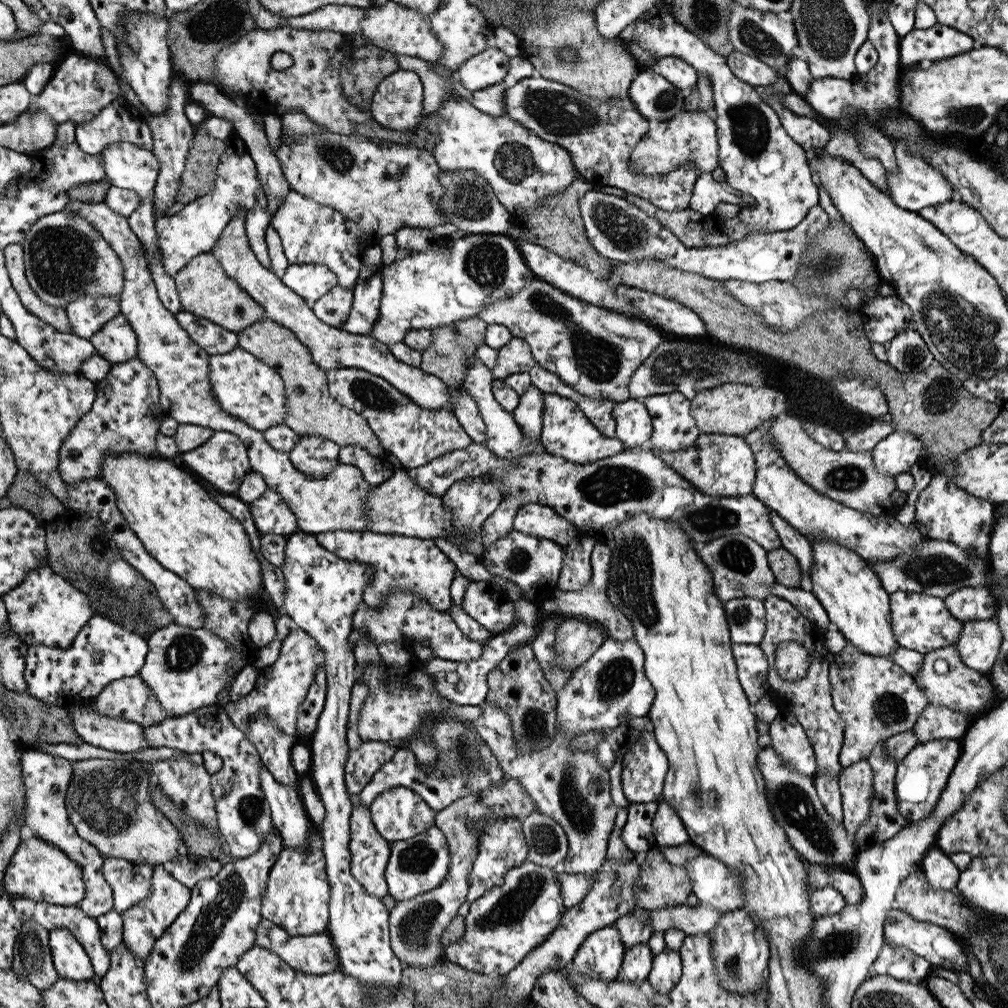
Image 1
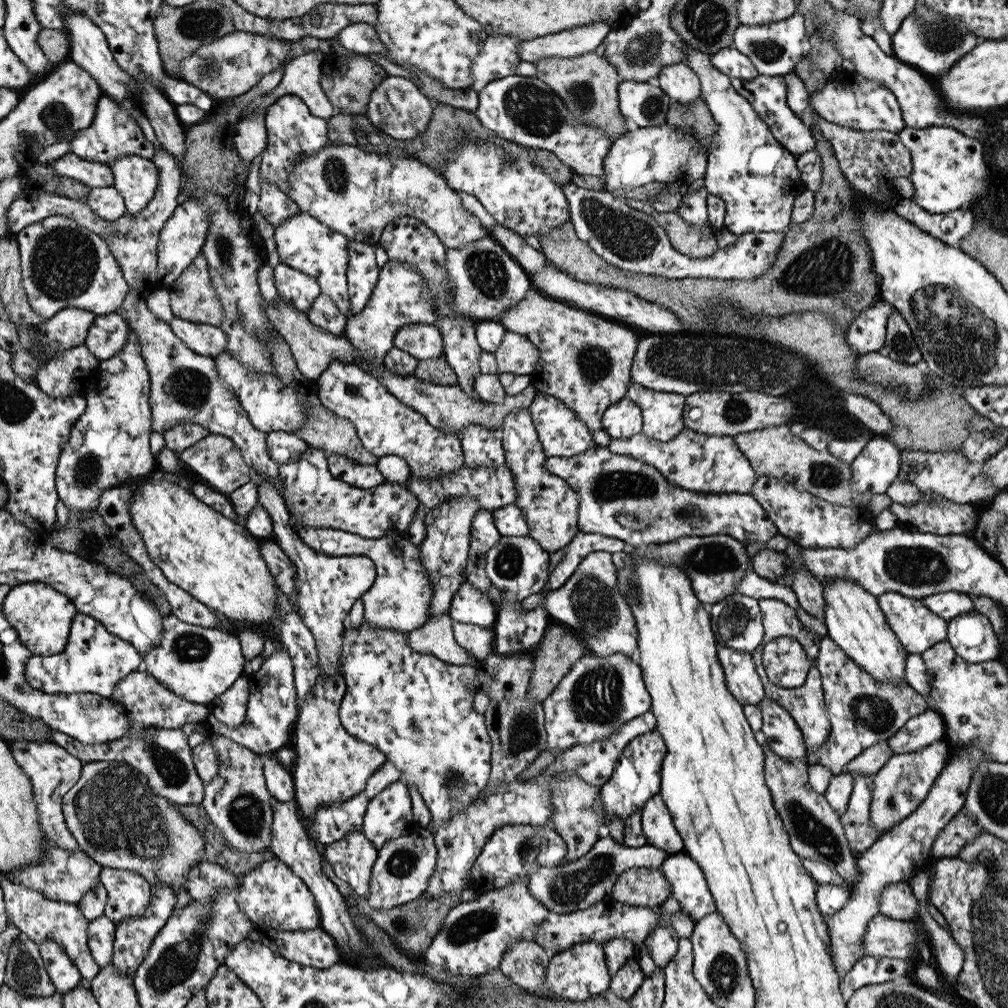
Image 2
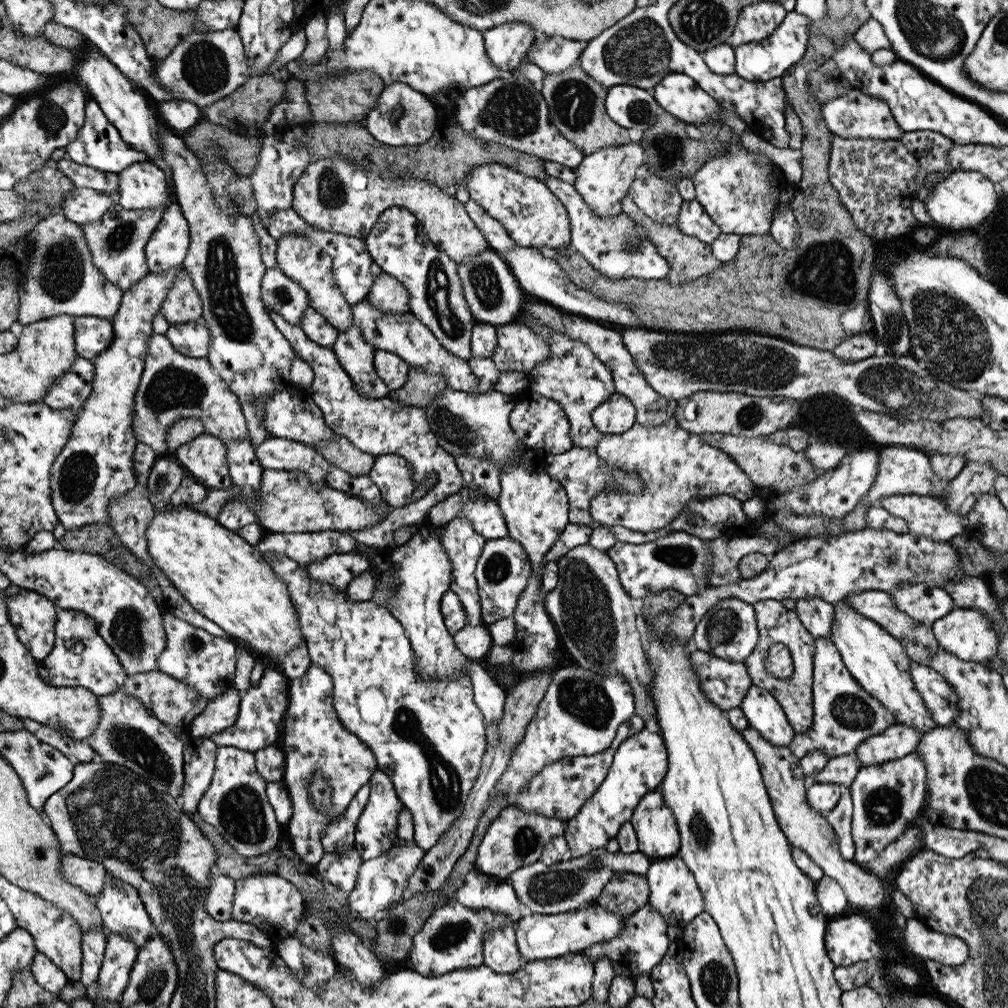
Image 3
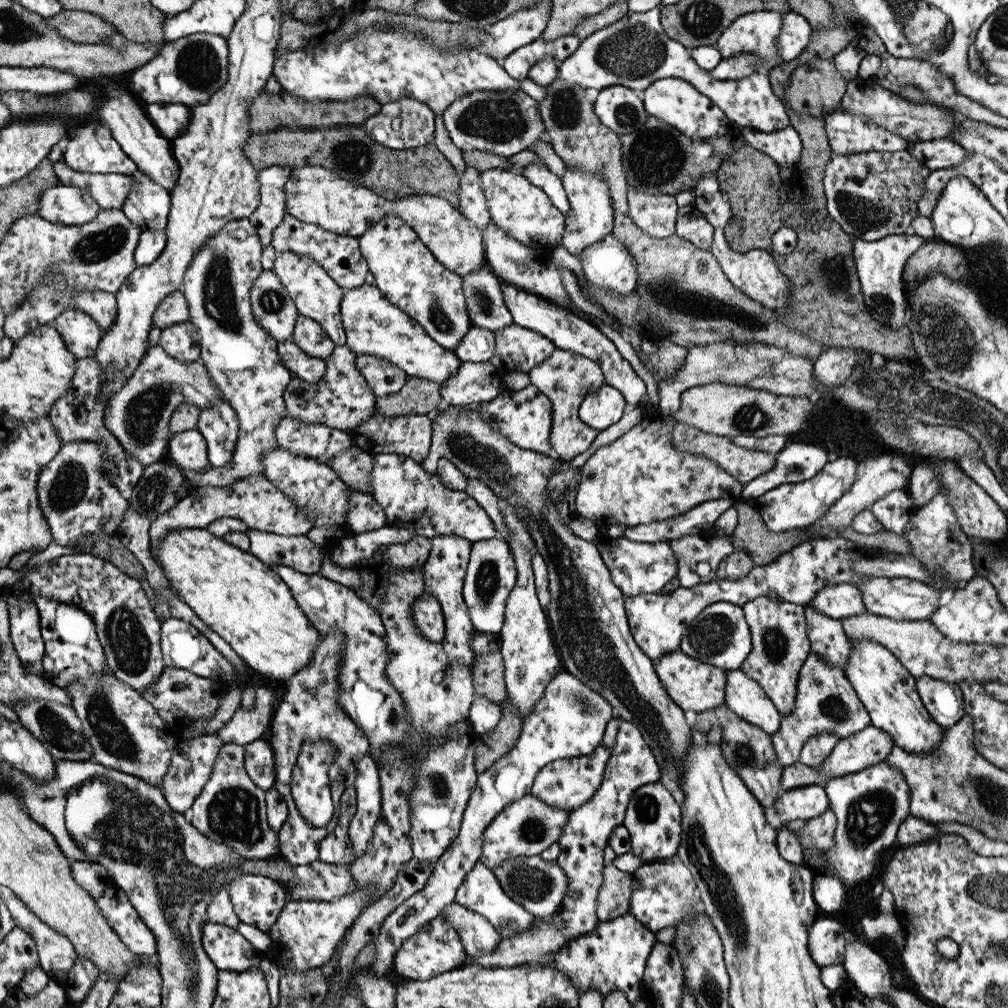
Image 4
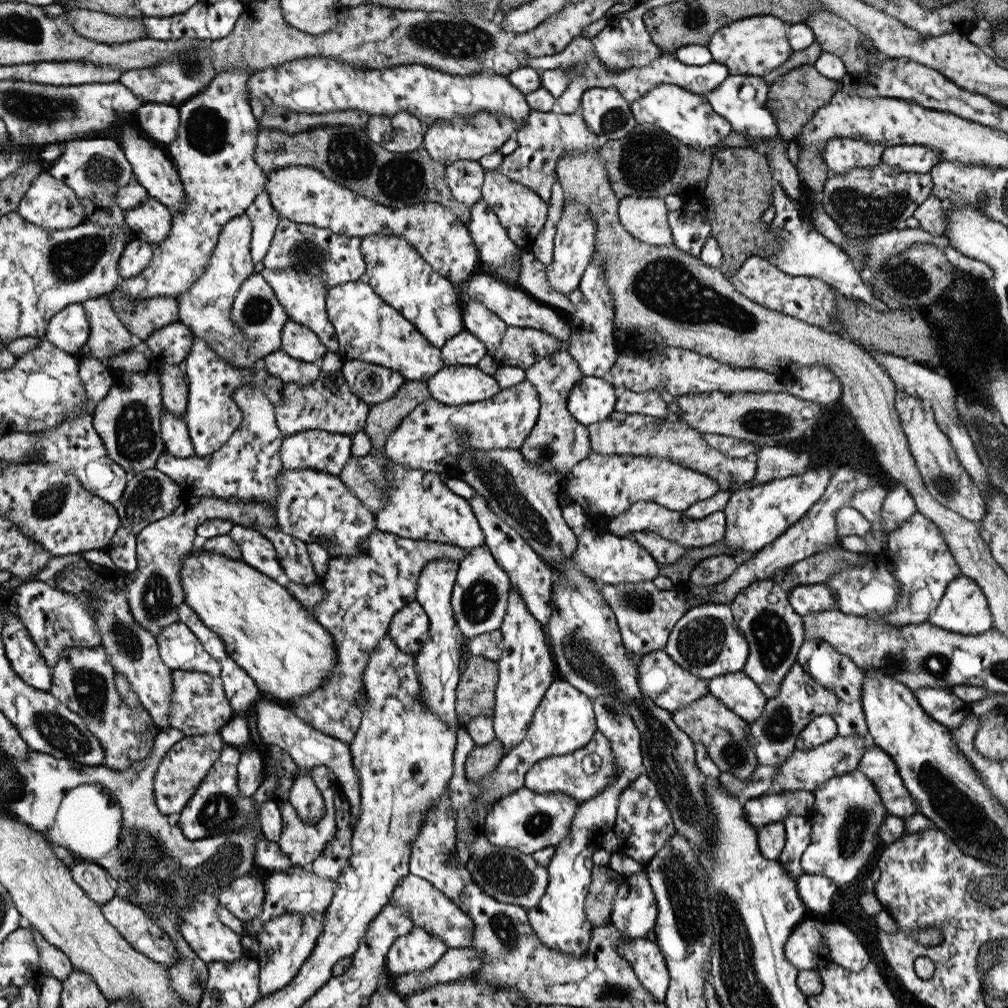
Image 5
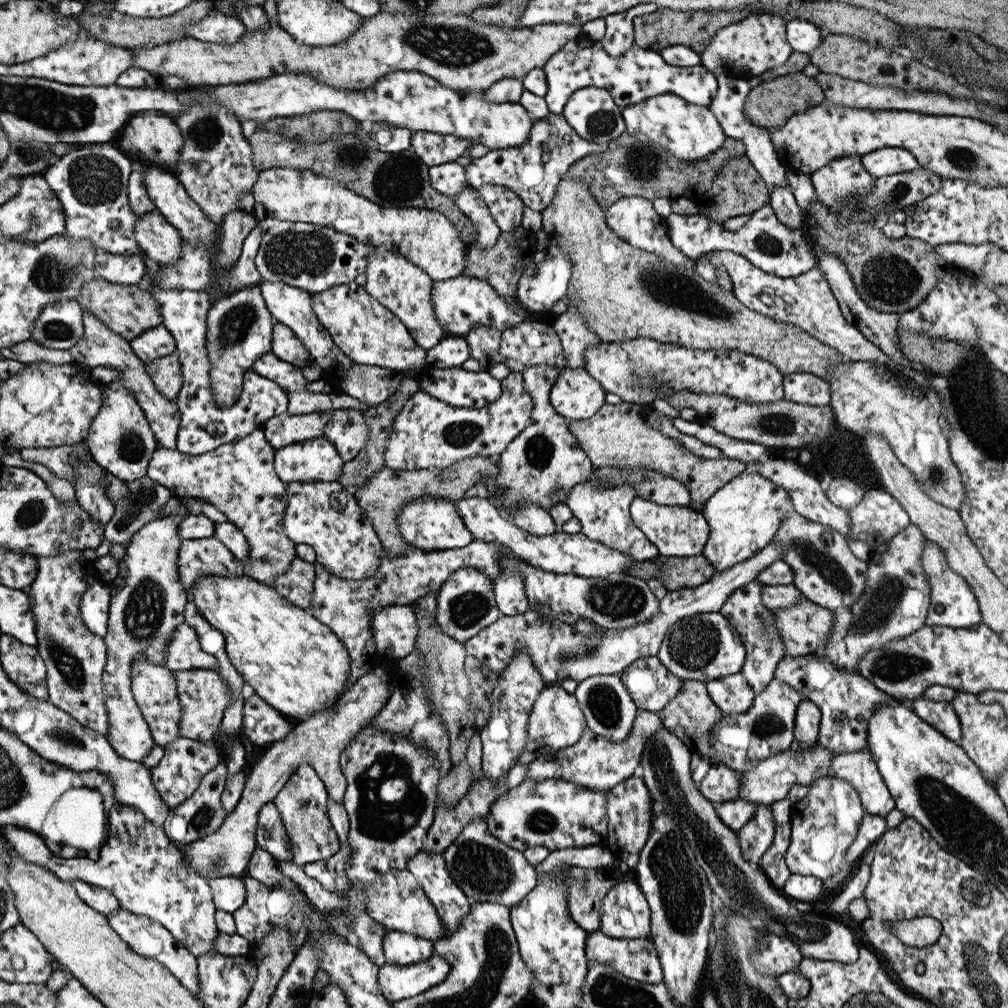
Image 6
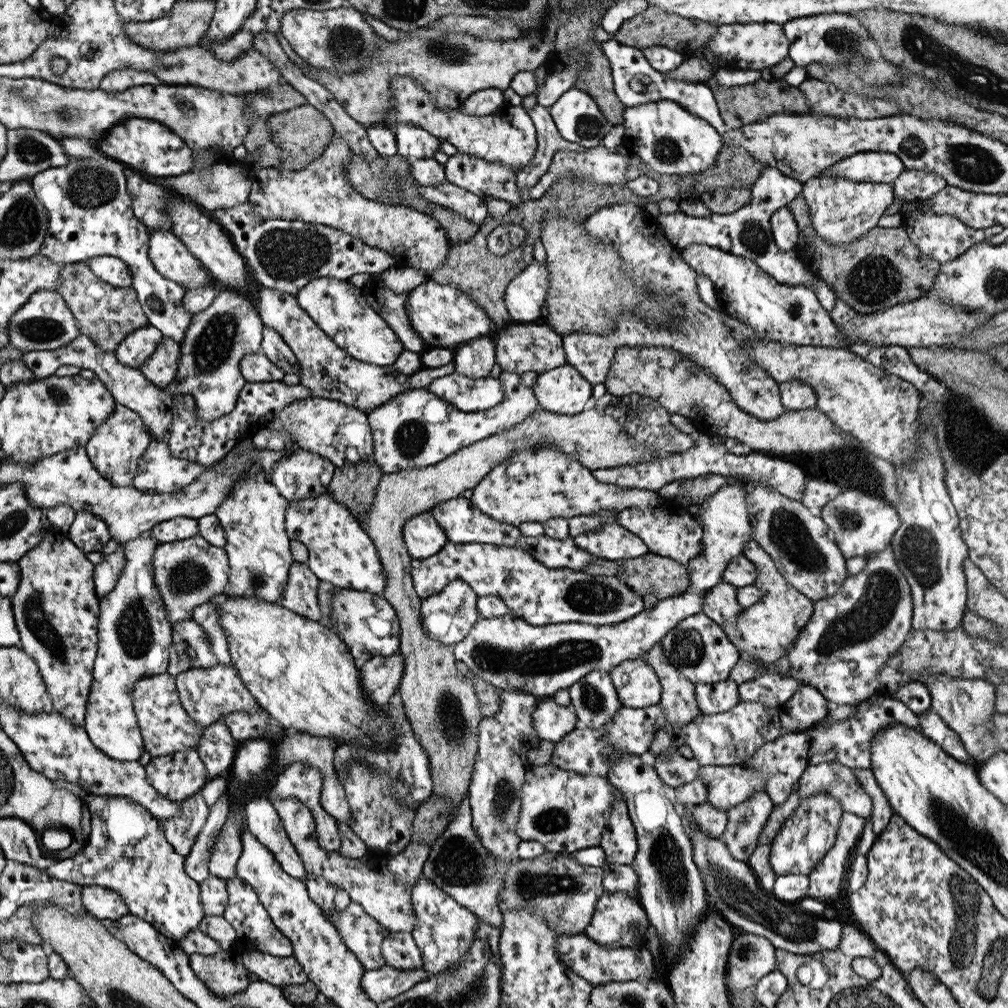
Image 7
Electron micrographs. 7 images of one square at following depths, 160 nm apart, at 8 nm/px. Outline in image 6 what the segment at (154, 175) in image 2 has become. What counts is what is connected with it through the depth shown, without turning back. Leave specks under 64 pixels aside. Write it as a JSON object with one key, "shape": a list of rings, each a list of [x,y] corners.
{"shape":[[[156,211],[138,216],[136,239],[146,256],[159,265],[170,265],[181,258],[181,233]]]}

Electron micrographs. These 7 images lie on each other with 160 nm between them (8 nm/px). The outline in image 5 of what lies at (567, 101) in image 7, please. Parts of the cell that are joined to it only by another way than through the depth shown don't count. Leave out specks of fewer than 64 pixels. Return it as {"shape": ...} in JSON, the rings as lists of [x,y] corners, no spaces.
{"shape":[[[615,86],[585,90],[579,109],[587,127],[610,140],[624,138],[637,125],[630,102]]]}

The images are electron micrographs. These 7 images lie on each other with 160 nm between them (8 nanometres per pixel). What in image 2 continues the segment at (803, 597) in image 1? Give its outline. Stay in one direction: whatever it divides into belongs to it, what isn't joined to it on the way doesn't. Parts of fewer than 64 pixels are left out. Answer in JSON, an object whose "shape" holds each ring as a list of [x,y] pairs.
{"shape":[[[750,567],[747,568],[745,577],[742,577],[741,581],[735,586],[735,592],[756,598],[756,600],[761,598],[780,599],[782,602],[788,603],[794,610],[801,607],[791,587],[762,578]]]}

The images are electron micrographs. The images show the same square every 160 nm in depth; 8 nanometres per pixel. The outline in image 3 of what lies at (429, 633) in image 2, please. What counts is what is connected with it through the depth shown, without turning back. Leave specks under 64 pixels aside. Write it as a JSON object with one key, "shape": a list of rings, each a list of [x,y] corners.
{"shape":[[[468,660],[468,667],[464,672],[470,672],[474,686],[474,703],[480,708],[485,723],[498,723],[504,714],[506,688],[490,676],[482,662]]]}

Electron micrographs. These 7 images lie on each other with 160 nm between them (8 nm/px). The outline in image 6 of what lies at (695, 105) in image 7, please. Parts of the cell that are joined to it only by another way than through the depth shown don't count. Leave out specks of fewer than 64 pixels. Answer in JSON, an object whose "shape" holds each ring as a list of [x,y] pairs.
{"shape":[[[585,37],[574,38],[567,42],[546,61],[546,64],[541,69],[544,70],[547,80],[547,91],[543,97],[549,110],[554,114],[561,114],[568,97],[577,90],[586,87],[606,89],[613,96],[614,102],[617,102],[617,105],[622,107],[638,104],[647,98],[666,94],[667,92],[677,94],[690,104],[709,107],[718,90],[718,76],[710,72],[702,64],[691,67],[670,66],[659,52],[636,46],[624,52],[623,55],[615,57],[604,50],[600,41],[588,40]]]}

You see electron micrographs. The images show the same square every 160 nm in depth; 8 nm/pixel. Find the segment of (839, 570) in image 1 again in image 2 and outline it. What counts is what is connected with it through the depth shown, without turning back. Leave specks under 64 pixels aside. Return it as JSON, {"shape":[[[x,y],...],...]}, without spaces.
{"shape":[[[835,578],[823,587],[826,603],[823,623],[827,634],[862,671],[886,685],[904,685],[906,658],[909,652],[890,628],[878,599],[863,586],[848,578]]]}

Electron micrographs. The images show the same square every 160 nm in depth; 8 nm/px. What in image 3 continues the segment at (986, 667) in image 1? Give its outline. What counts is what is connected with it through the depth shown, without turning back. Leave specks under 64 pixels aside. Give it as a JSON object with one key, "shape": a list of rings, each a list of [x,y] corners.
{"shape":[[[955,608],[945,617],[939,618],[930,625],[936,640],[942,649],[960,658],[962,661],[987,663],[997,654],[997,648],[1001,643],[999,632],[981,610]]]}

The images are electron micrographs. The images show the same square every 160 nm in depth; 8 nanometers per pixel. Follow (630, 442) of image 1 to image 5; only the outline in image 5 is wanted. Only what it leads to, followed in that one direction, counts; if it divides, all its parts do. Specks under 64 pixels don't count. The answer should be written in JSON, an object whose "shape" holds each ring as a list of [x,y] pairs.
{"shape":[[[583,376],[567,396],[570,414],[583,425],[606,420],[616,410],[614,386],[607,377]]]}

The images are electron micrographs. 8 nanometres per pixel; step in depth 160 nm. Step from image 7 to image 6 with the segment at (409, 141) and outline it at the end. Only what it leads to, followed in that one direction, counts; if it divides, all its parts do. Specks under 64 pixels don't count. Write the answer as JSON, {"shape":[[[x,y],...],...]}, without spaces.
{"shape":[[[425,130],[413,131],[410,142],[413,152],[430,167],[455,161],[476,144],[474,140]]]}

